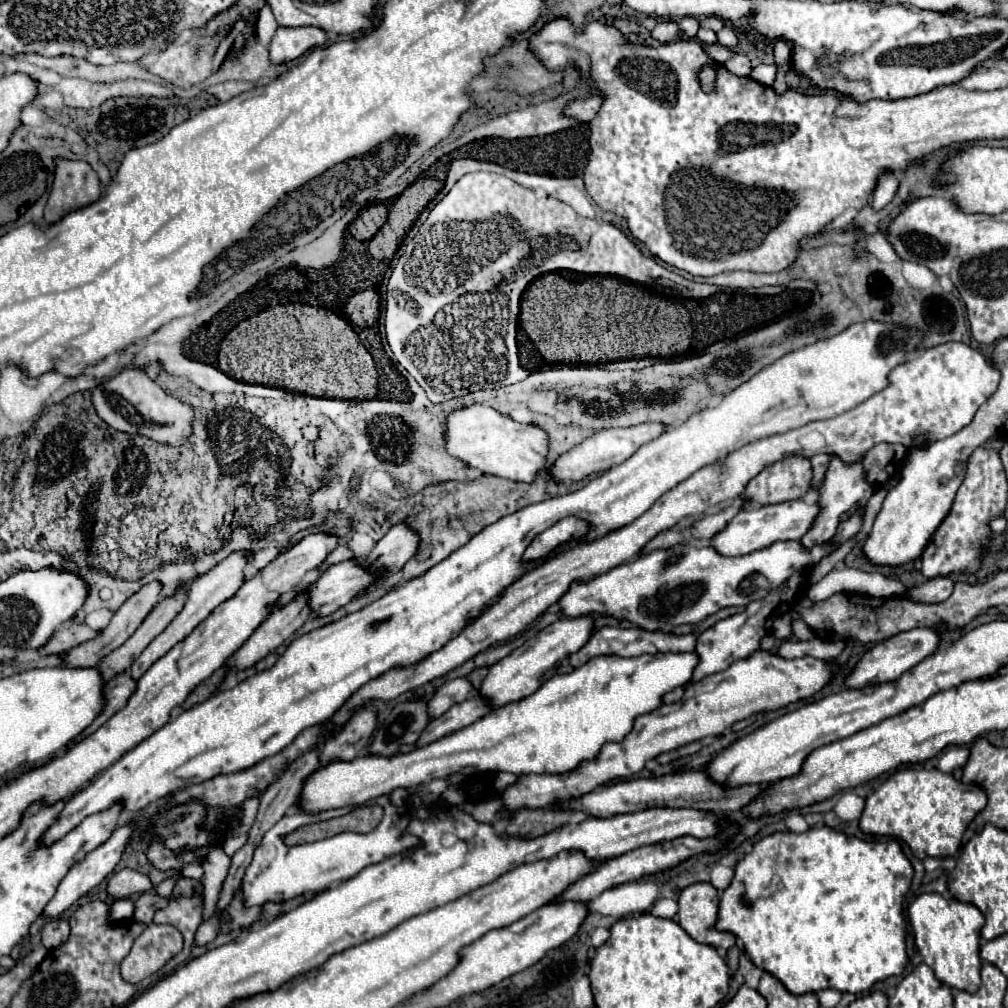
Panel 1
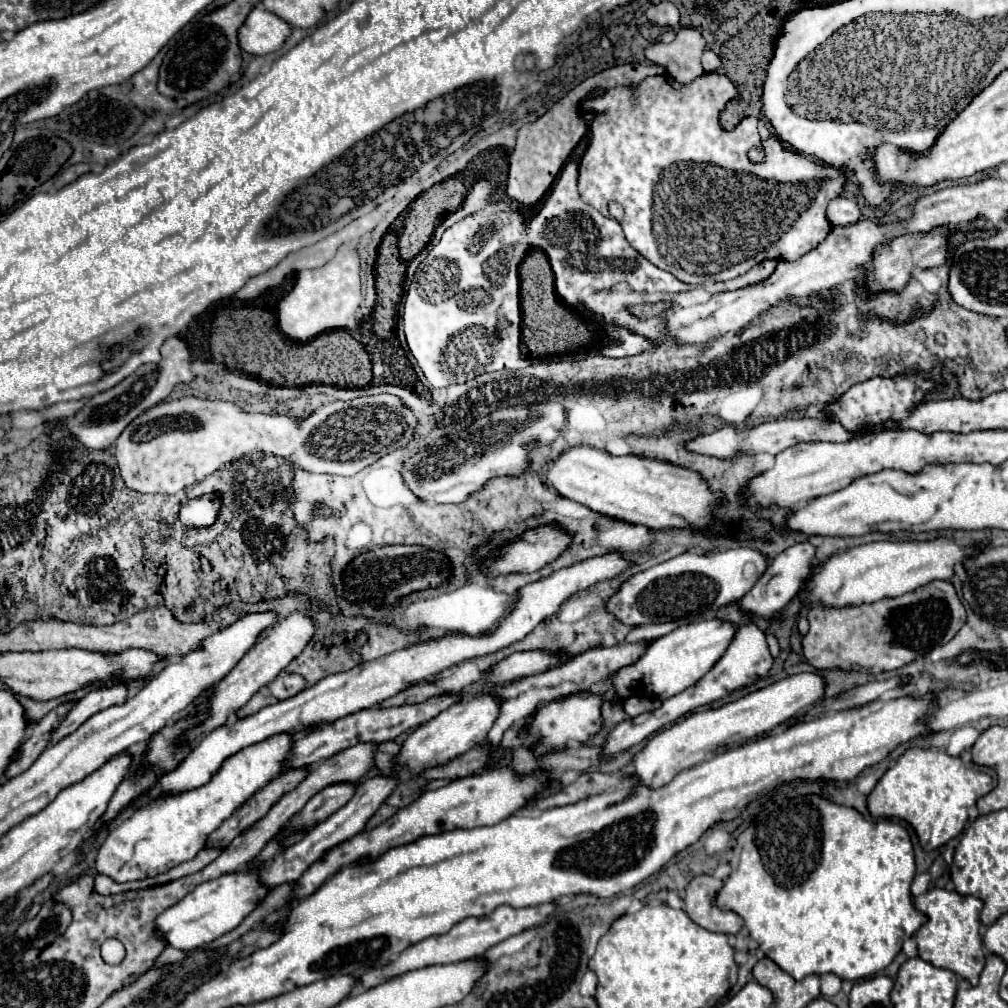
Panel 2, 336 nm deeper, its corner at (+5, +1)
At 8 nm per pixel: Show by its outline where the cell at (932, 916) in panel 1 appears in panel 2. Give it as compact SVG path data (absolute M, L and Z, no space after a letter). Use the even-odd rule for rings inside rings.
M930 889L928 893L918 895L914 899L914 905L918 911L922 911L928 917L928 923L924 923L914 935L918 943L920 959L932 963L934 967L950 969L956 975L968 979L972 985L976 985L984 969L984 947L980 937L982 901L978 897L960 895L956 891Z

